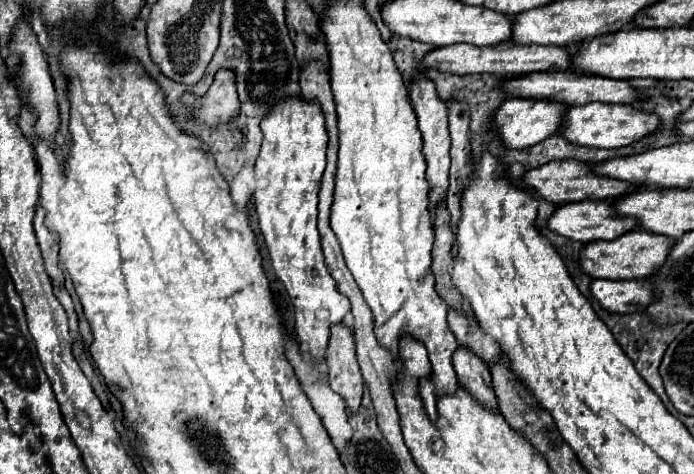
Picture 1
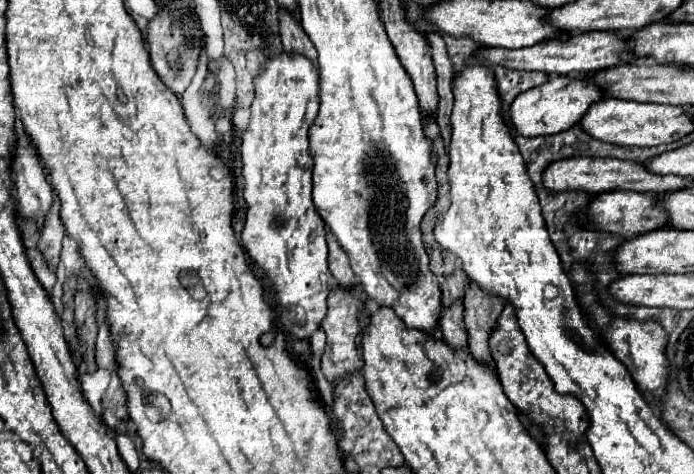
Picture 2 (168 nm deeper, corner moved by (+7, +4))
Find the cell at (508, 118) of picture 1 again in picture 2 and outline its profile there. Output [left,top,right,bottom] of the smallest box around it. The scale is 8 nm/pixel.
[509,76,601,138]

